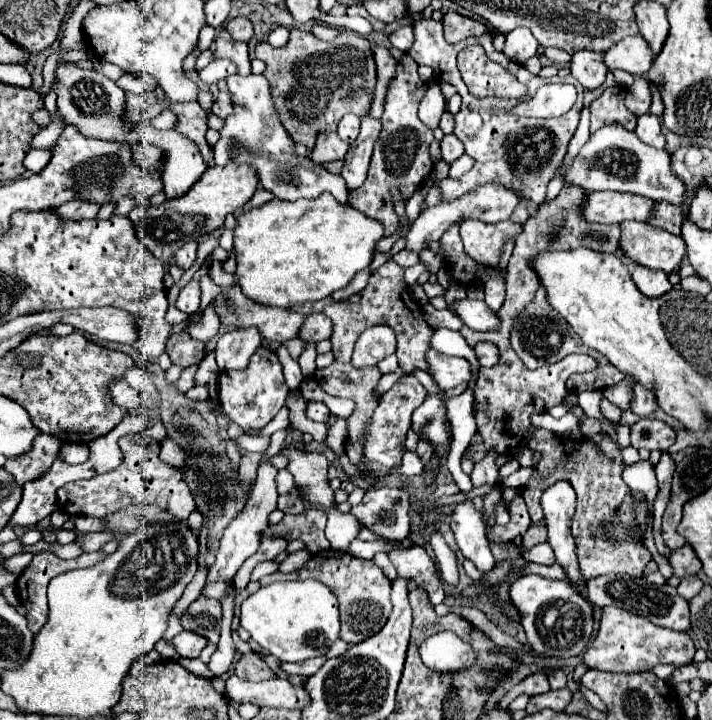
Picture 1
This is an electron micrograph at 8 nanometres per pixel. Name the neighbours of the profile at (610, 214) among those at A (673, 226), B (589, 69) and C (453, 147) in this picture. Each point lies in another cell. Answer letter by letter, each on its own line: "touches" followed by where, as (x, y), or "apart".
A: touches (653, 211)
B: apart
C: apart

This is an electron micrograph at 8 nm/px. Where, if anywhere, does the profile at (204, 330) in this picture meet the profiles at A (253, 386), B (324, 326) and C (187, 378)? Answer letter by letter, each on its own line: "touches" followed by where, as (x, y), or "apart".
A: apart
B: apart
C: apart

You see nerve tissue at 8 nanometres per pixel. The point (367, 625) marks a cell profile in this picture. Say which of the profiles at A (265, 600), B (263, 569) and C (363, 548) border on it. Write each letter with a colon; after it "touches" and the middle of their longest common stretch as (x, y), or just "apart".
A: touches (324, 585)
B: touches (268, 574)
C: touches (358, 556)

